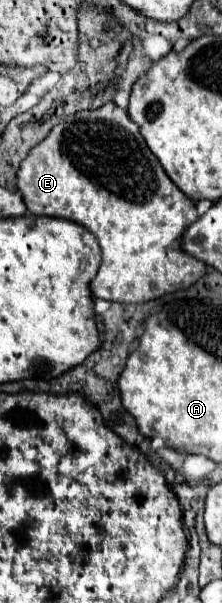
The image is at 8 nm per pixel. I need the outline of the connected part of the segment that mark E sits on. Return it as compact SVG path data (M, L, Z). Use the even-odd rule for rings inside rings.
M114 103L94 111L80 111L78 115L58 123L20 163L16 185L28 213L70 219L96 235L102 261L90 283L94 297L118 303L144 303L178 289L188 289L206 273L206 265L184 253L178 243L182 231L198 219L194 201L170 181L158 159L146 147L138 125L132 123L128 113Z

